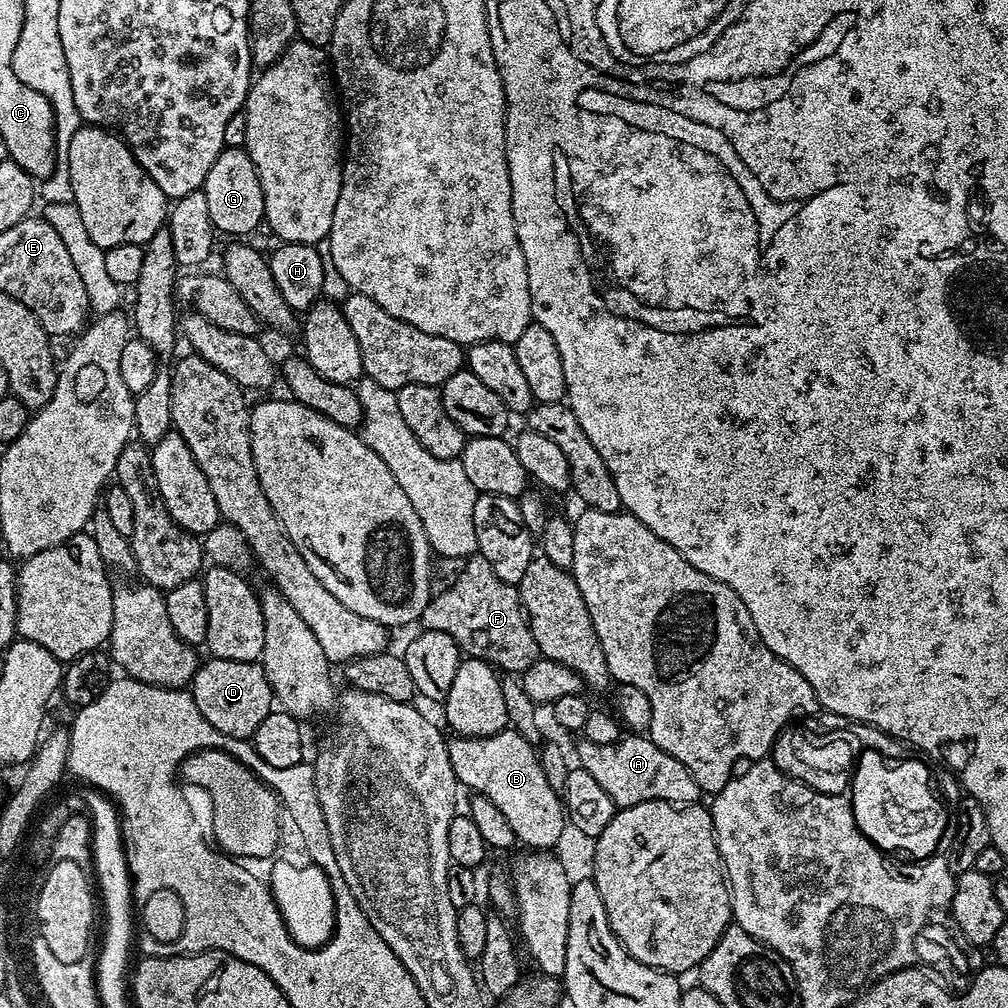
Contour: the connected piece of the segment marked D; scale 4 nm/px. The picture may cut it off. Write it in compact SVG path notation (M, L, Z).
M208 658L197 667L190 685L190 691L198 710L202 710L202 718L214 726L214 730L222 730L230 738L248 740L258 730L262 718L274 710L272 687L264 673L264 665L260 662L230 662Z

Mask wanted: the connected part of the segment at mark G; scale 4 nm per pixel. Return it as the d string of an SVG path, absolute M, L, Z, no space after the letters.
M225 148L220 152L214 166L210 166L210 174L206 174L206 182L202 190L206 194L206 203L210 209L210 222L217 233L224 235L225 232L226 235L232 236L228 238L248 238L259 224L265 223L262 186L254 162L244 148Z

